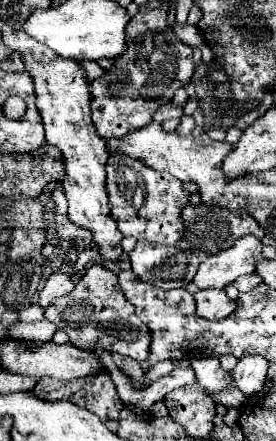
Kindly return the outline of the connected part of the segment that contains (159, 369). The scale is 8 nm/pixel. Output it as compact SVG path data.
M171 360L159 362L159 364L155 364L155 366L145 374L145 380L147 380L147 382L155 382L157 378L165 376L165 374L167 374L167 372L171 372L171 370L173 370L173 362L171 362Z

